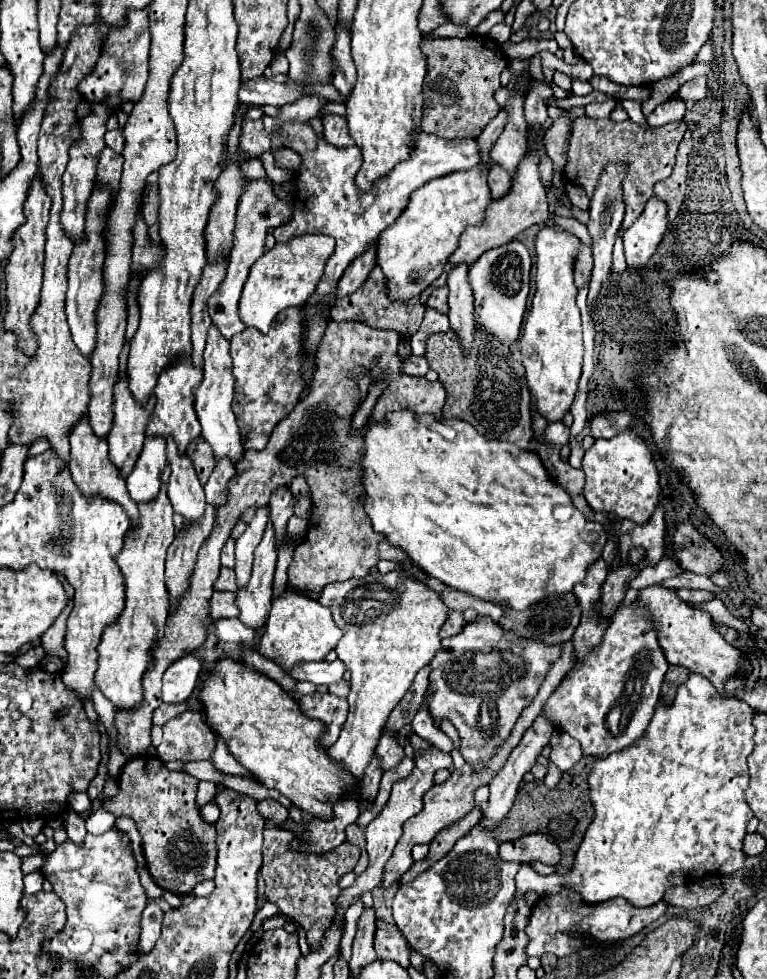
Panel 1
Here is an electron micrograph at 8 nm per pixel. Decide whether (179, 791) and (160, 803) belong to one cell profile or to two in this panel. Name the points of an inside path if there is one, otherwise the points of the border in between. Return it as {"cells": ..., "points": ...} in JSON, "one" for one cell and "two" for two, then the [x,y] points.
{"cells":"one","points":[[164,799]]}

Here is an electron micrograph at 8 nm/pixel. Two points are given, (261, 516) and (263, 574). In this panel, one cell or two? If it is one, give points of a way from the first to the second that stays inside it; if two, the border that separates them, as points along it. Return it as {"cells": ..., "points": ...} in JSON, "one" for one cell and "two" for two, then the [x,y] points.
{"cells":"two","points":[[238,590],[246,588],[246,585],[249,583],[254,562],[254,551],[261,543],[263,532],[269,520]]}

